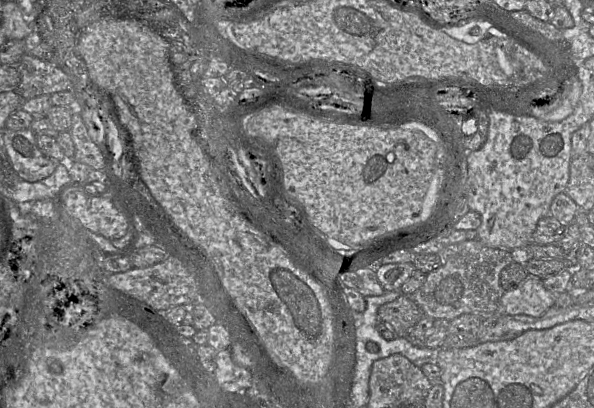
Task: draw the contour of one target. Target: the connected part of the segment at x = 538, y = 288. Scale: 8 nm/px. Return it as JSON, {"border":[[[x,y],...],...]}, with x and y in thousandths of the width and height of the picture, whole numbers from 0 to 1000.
{"border":[[[889,674],[872,703],[847,718],[840,765],[909,777],[934,738],[936,723],[916,703],[914,684]]]}

